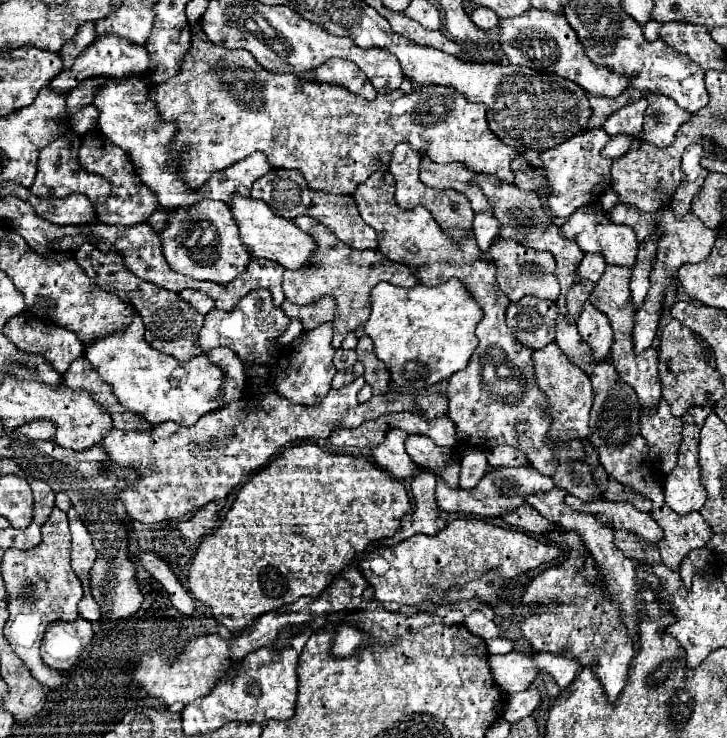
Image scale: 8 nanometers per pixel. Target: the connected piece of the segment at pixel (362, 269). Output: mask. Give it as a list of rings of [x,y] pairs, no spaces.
[[[299,216],[295,218],[295,224],[311,234],[317,240],[317,252],[315,252],[315,264],[303,270],[285,270],[283,276],[283,292],[285,298],[291,300],[293,304],[305,306],[309,302],[317,302],[325,296],[331,296],[337,302],[337,316],[333,324],[333,342],[331,346],[337,350],[347,336],[347,332],[355,330],[357,326],[363,326],[369,320],[369,294],[379,282],[389,282],[395,286],[407,286],[413,288],[417,284],[417,278],[409,272],[405,264],[395,264],[387,260],[379,250],[355,250],[349,248],[345,242],[337,240],[329,228],[325,228],[321,222],[309,218],[309,216]]]

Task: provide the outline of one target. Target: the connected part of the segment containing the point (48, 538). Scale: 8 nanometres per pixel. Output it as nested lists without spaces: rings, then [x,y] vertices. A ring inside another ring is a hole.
[[[53,508],[49,520],[43,524],[43,542],[31,550],[7,550],[1,564],[1,574],[9,592],[7,610],[9,620],[5,624],[5,638],[15,650],[15,654],[25,662],[33,678],[37,678],[49,690],[61,690],[63,674],[49,668],[39,656],[39,642],[45,634],[45,628],[51,622],[63,620],[73,622],[79,618],[77,604],[83,598],[83,588],[77,576],[69,566],[71,552],[71,532],[67,514],[59,508]]]

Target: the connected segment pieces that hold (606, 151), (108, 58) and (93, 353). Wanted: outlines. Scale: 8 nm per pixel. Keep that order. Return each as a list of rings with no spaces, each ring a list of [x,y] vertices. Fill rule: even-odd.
[[[611,136],[609,144],[601,150],[601,156],[611,158],[611,160],[617,160],[617,158],[625,156],[625,152],[629,152],[629,148],[631,148],[633,138],[635,136]]]
[[[97,36],[95,42],[85,48],[85,52],[81,52],[81,56],[77,56],[77,60],[73,62],[71,68],[63,70],[59,76],[55,76],[51,80],[51,88],[57,92],[69,92],[73,90],[79,82],[93,78],[93,76],[129,76],[129,74],[143,74],[149,68],[149,56],[145,52],[143,46],[137,44],[129,44],[127,40],[121,40],[119,36]]]
[[[135,314],[133,322],[121,332],[91,344],[85,350],[85,358],[113,388],[113,394],[119,398],[119,402],[151,424],[171,420],[181,426],[193,426],[201,416],[221,408],[217,400],[221,398],[221,386],[225,384],[223,370],[205,354],[189,362],[179,362],[173,356],[153,350],[143,340],[143,322],[139,314]]]

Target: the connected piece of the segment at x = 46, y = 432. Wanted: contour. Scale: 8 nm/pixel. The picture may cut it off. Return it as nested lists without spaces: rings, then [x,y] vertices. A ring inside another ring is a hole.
[[[37,420],[37,422],[31,422],[31,424],[17,428],[15,432],[25,434],[31,440],[53,440],[55,428],[53,428],[53,422],[49,422],[49,420]]]

